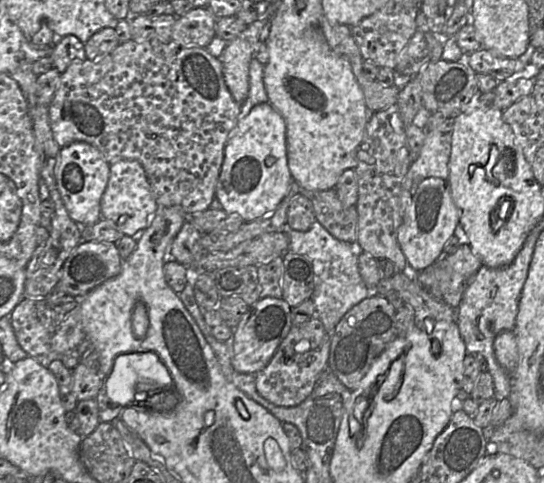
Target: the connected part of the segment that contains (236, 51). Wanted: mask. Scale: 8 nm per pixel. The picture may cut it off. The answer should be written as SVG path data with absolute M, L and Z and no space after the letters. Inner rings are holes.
M256 20L234 40L227 41L227 47L219 57L223 77L233 99L242 105L249 94L249 65L253 59L255 45L266 41L268 25Z

